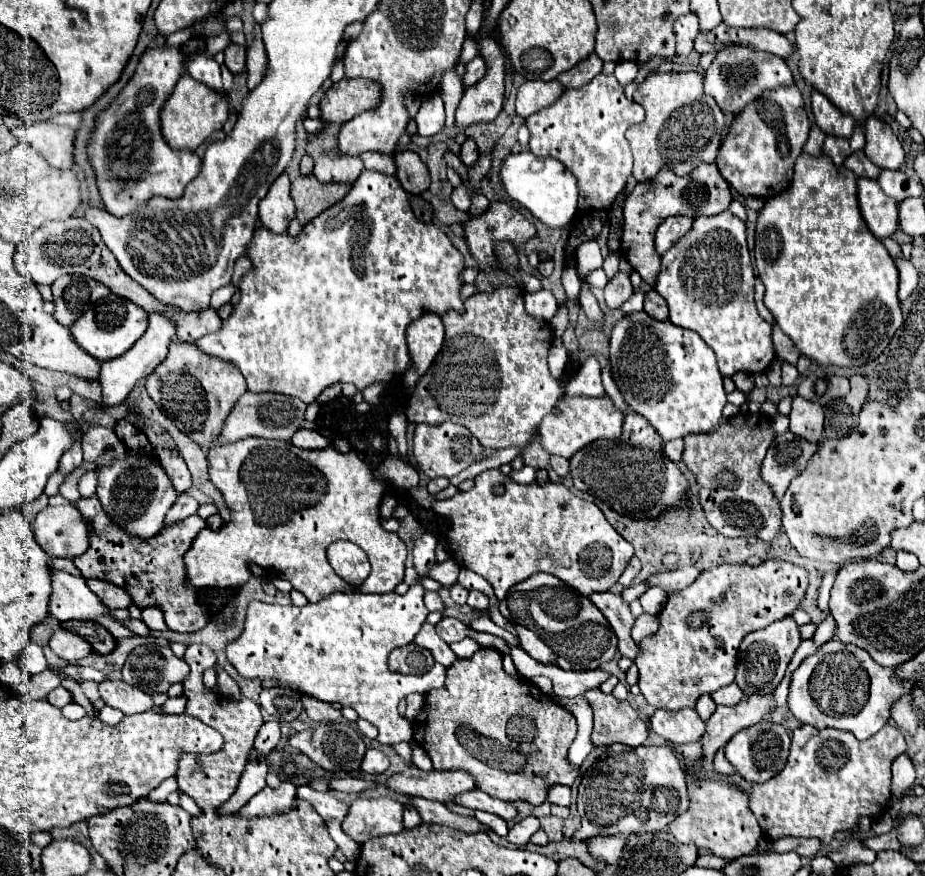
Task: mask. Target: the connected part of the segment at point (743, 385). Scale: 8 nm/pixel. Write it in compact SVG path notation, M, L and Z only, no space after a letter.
M738 372L732 376L732 379L736 388L745 394L750 393L755 388L754 378L751 374Z

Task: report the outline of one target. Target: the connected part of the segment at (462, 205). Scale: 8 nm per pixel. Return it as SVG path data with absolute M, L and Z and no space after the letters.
M462 183L460 187L456 187L452 191L452 197L450 197L452 205L458 209L458 211L468 211L470 209L470 203L472 203L472 195L468 191L468 187Z

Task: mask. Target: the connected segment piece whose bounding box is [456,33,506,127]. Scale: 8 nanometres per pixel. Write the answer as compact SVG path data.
M472 33L472 39L478 41L478 55L484 57L488 69L486 69L486 77L482 77L482 81L478 81L472 87L464 89L462 101L456 109L456 125L458 127L468 127L472 123L480 123L480 121L494 121L498 117L498 113L504 107L504 75L506 75L506 67L504 67L504 57L502 51L498 47L498 43L492 37L482 37L480 33Z

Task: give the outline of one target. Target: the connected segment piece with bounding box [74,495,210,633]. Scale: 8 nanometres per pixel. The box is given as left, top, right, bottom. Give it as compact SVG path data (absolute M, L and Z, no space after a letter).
M98 497L78 499L76 507L82 511L84 519L92 527L90 549L74 559L74 565L80 569L82 577L94 577L108 583L114 583L126 589L132 597L132 603L138 609L158 607L164 613L166 625L172 631L200 631L210 621L210 611L204 603L198 601L196 589L188 587L186 583L186 567L184 567L184 553L190 549L196 535L206 527L206 521L198 515L192 515L184 521L176 521L170 527L162 529L158 535L142 539L120 529L102 509Z

